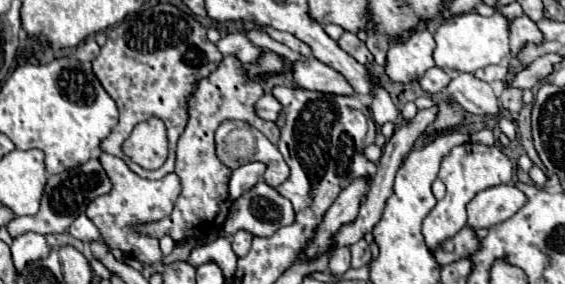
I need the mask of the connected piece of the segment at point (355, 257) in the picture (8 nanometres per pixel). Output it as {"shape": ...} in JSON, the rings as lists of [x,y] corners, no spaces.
{"shape":[[[358,240],[356,244],[352,244],[350,252],[352,252],[352,268],[360,268],[372,260],[366,240]]]}

